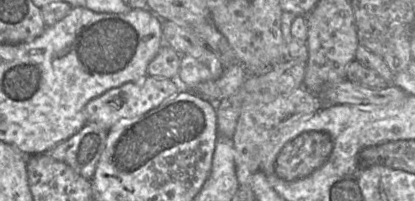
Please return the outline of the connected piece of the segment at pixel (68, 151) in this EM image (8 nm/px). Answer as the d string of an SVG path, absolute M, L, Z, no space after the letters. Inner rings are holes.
M87 123L79 132L77 132L75 135L73 135L69 139L57 144L52 149L50 149L48 152L46 152L46 154L35 154L35 155L49 155L57 161L66 163L76 173L78 173L82 177L86 179L91 179L94 174L96 165L98 161L100 160L100 157L104 151L108 132L109 132L109 129L107 129L104 126L101 126L95 123Z

